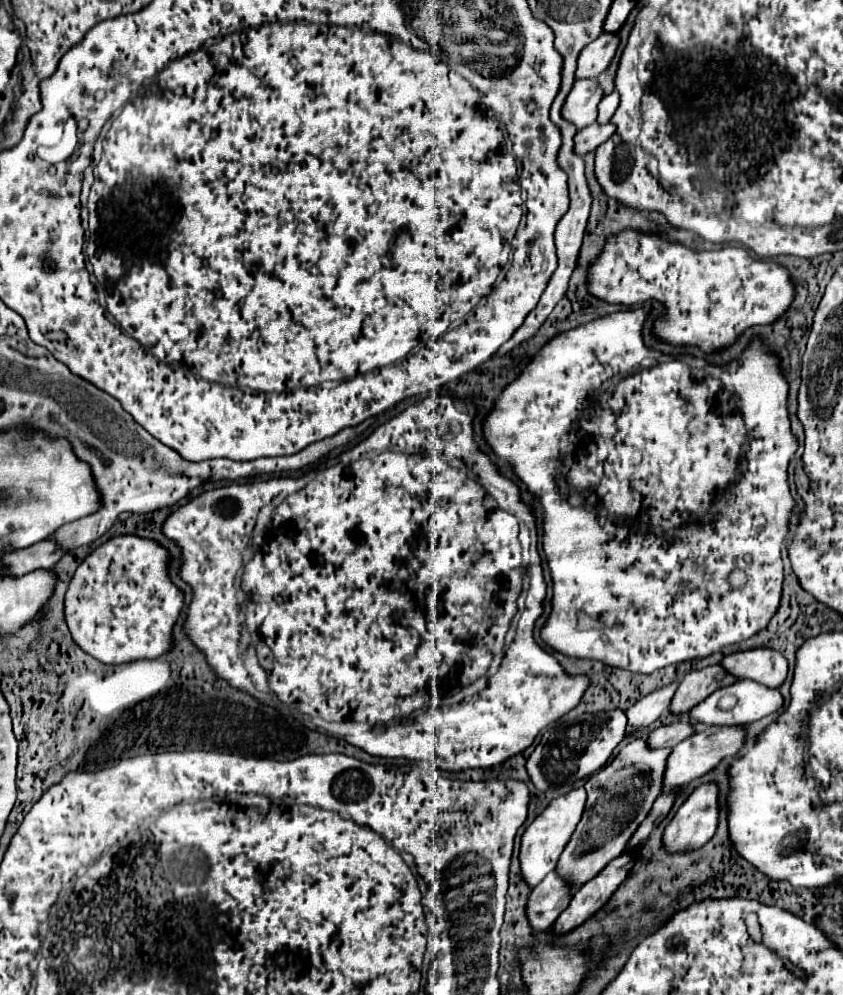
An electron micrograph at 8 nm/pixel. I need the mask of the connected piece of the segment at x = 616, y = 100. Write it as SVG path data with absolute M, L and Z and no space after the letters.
M616 91L606 95L598 105L598 123L608 123L612 119L614 111L618 109L618 105L620 105L620 95Z

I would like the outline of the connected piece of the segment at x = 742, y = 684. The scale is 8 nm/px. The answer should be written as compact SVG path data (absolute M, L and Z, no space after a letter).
M750 679L736 681L734 685L718 689L714 695L710 695L706 701L696 705L690 711L690 717L694 721L706 723L706 725L748 725L754 721L760 721L766 715L772 715L784 707L784 697L778 689L766 687L762 683L754 683Z

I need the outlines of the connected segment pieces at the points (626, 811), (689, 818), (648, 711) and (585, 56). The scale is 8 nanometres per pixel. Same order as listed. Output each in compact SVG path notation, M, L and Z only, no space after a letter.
M644 735L626 743L610 763L606 763L598 773L588 777L584 785L588 801L582 821L578 823L572 839L562 851L562 857L556 867L562 877L570 877L574 881L574 889L596 877L612 859L626 851L626 845L632 839L634 831L646 819L652 809L652 803L662 793L670 753L670 747L650 749L648 735Z
M710 781L710 783L702 783L698 789L692 791L692 795L684 801L684 805L676 811L674 819L668 823L666 831L664 831L664 847L666 851L674 853L674 851L690 851L690 849L698 849L704 843L708 843L716 829L718 829L718 815L720 815L720 807L718 807L718 783Z
M674 681L674 683L670 683L670 685L662 687L662 689L656 689L650 695L636 701L626 711L628 731L634 733L634 731L640 731L640 729L646 729L648 725L652 725L670 707L676 689L678 689L678 681Z
M602 33L598 41L592 41L578 57L576 79L592 79L604 73L618 51L618 45L620 37L616 33Z

